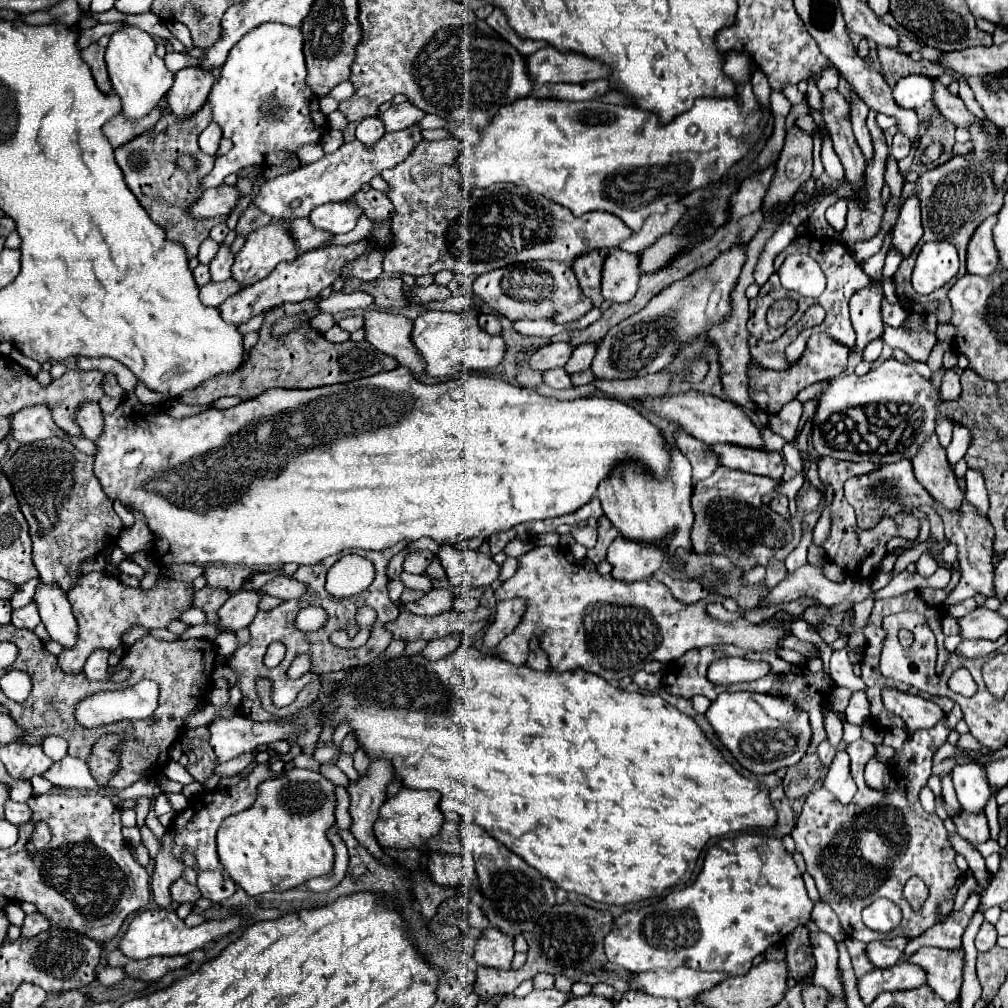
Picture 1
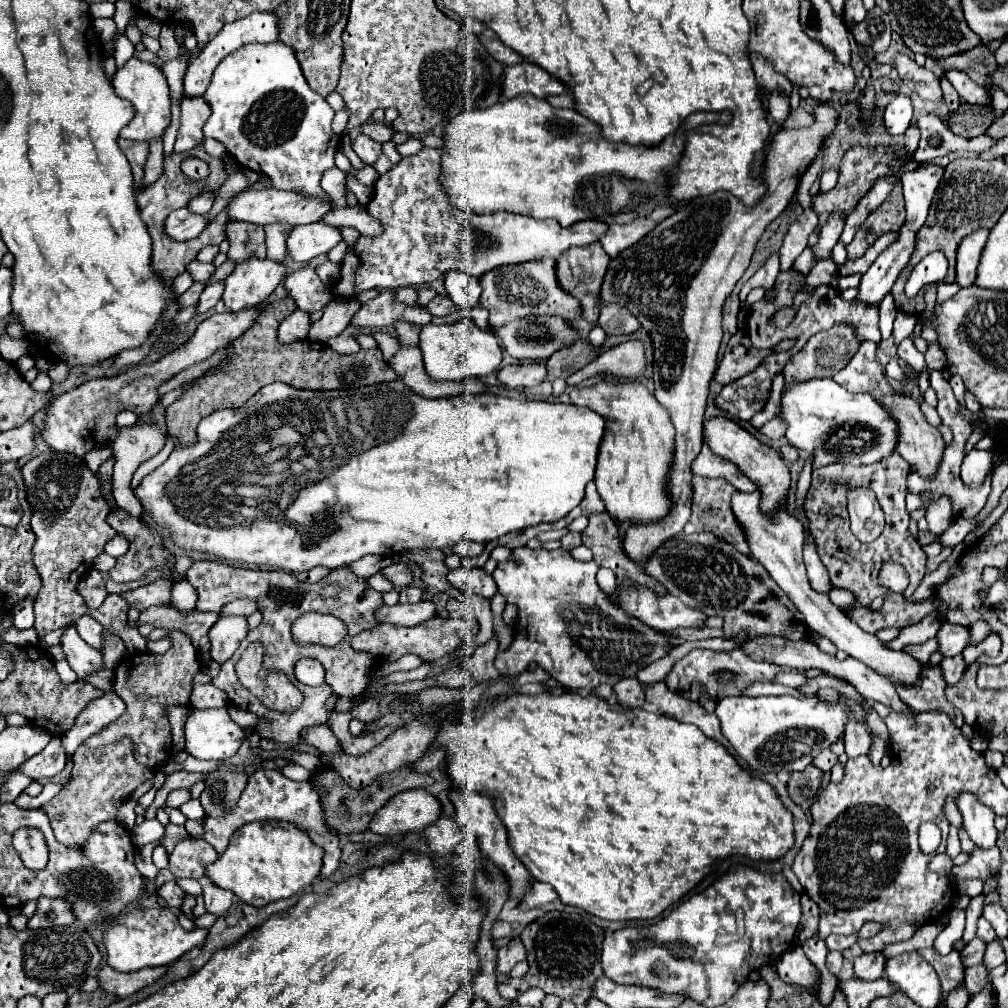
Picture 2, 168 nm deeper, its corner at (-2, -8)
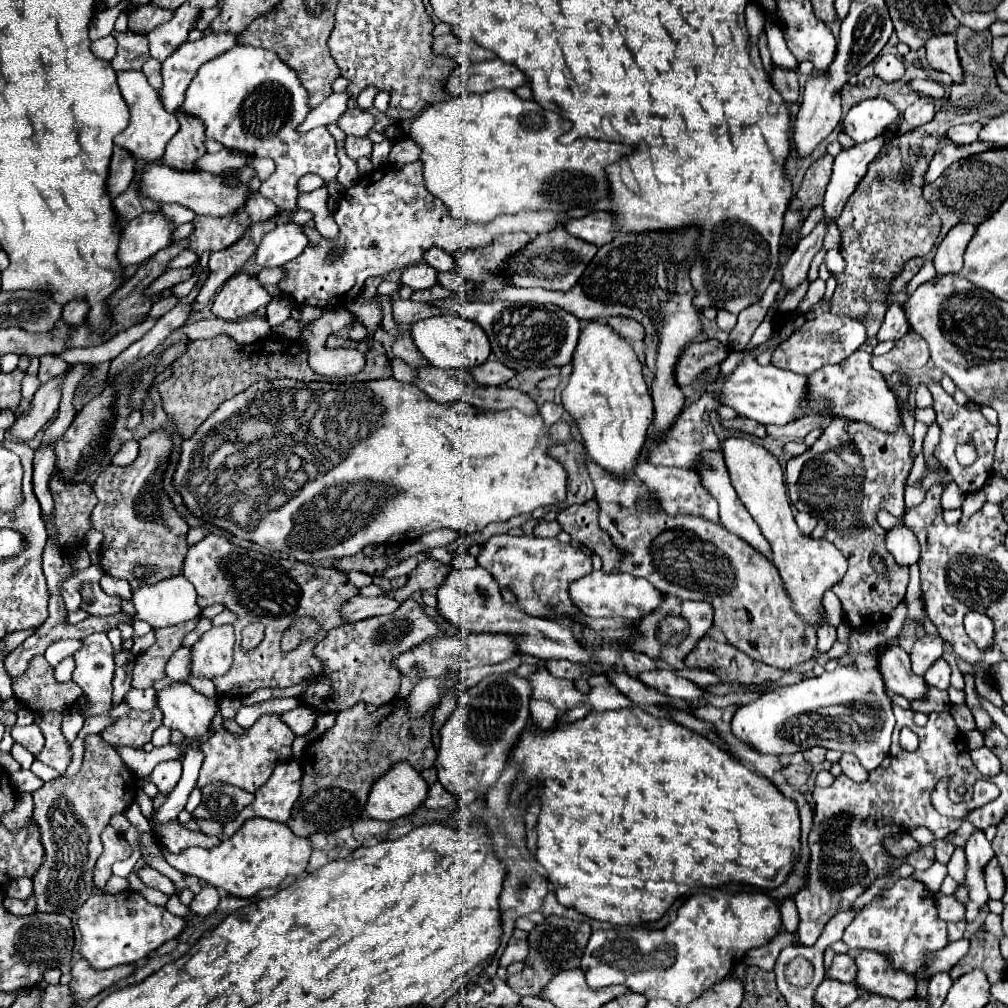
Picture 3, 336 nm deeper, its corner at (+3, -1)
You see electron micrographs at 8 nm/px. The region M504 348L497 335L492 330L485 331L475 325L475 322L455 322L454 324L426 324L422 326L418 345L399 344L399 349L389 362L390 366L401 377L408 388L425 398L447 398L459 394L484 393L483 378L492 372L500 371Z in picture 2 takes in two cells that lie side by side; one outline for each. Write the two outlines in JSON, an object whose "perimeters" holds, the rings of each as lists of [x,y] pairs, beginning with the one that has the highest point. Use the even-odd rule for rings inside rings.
{"perimeters":[[[[455,322],[454,324],[426,324],[420,332],[419,349],[423,356],[427,375],[435,381],[454,381],[466,379],[483,380],[488,374],[500,371],[504,348],[492,330],[485,331],[475,322]]],[[[399,344],[399,349],[389,364],[408,388],[425,398],[447,398],[459,394],[484,393],[483,380],[480,379],[466,379],[457,383],[432,380],[427,375],[418,345]]]]}

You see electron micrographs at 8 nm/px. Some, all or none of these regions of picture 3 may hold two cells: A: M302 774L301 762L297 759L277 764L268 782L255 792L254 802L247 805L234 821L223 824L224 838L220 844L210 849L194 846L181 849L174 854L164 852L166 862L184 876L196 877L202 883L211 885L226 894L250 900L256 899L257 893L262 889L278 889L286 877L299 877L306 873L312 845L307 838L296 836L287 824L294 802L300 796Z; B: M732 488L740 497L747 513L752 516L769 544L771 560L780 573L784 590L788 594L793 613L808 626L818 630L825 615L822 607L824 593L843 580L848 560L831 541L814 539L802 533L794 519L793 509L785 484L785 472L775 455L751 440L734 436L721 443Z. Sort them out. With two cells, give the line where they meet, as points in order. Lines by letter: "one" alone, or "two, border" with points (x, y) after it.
A: two, border (286, 823), (254, 816), (248, 818), (228, 837), (224, 837)
B: one

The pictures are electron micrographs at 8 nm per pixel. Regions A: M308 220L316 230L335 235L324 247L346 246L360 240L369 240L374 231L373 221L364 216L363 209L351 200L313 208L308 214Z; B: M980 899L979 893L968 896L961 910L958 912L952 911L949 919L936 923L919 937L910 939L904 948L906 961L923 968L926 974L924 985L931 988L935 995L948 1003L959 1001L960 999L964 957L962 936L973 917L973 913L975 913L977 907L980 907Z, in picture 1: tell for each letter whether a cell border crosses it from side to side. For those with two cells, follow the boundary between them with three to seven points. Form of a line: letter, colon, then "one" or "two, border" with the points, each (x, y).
A: two, border (363, 215), (356, 220), (355, 225), (349, 231), (335, 236)
B: two, border (961, 949), (948, 950), (927, 945), (919, 947), (905, 958)

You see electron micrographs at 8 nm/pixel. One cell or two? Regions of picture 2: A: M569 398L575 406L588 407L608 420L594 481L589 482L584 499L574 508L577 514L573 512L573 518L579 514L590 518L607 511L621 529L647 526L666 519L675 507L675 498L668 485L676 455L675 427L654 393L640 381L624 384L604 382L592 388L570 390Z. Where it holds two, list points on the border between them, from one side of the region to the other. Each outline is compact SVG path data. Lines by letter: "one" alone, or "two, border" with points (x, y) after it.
A: two, border (594, 481), (597, 494), (603, 502), (605, 510)

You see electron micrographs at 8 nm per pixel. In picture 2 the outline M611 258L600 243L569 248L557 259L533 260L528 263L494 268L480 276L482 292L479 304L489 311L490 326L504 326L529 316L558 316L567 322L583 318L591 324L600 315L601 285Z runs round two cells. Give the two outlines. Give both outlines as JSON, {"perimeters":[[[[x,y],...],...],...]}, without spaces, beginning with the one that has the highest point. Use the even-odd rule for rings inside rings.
{"perimeters":[[[[600,243],[569,248],[568,252],[556,259],[557,278],[562,288],[579,300],[583,310],[582,318],[591,324],[598,322],[600,305],[602,305],[601,285],[603,285],[611,260]]],[[[556,259],[533,260],[528,263],[506,265],[486,272],[478,279],[482,292],[479,304],[489,311],[490,326],[504,326],[529,316],[558,316],[567,322],[582,318],[577,298],[566,292],[557,278]]]]}

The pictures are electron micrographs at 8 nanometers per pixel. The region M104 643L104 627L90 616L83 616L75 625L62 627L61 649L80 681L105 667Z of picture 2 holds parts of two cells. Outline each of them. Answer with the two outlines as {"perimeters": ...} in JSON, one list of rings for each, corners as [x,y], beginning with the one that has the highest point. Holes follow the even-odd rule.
{"perimeters":[[[[83,616],[75,622],[75,629],[81,636],[81,639],[89,644],[90,647],[95,648],[97,651],[104,651],[104,627],[98,624],[94,618]]],[[[75,625],[62,627],[60,645],[70,668],[77,673],[78,679],[84,679],[94,671],[105,667],[102,651],[97,651],[81,639]]]]}

